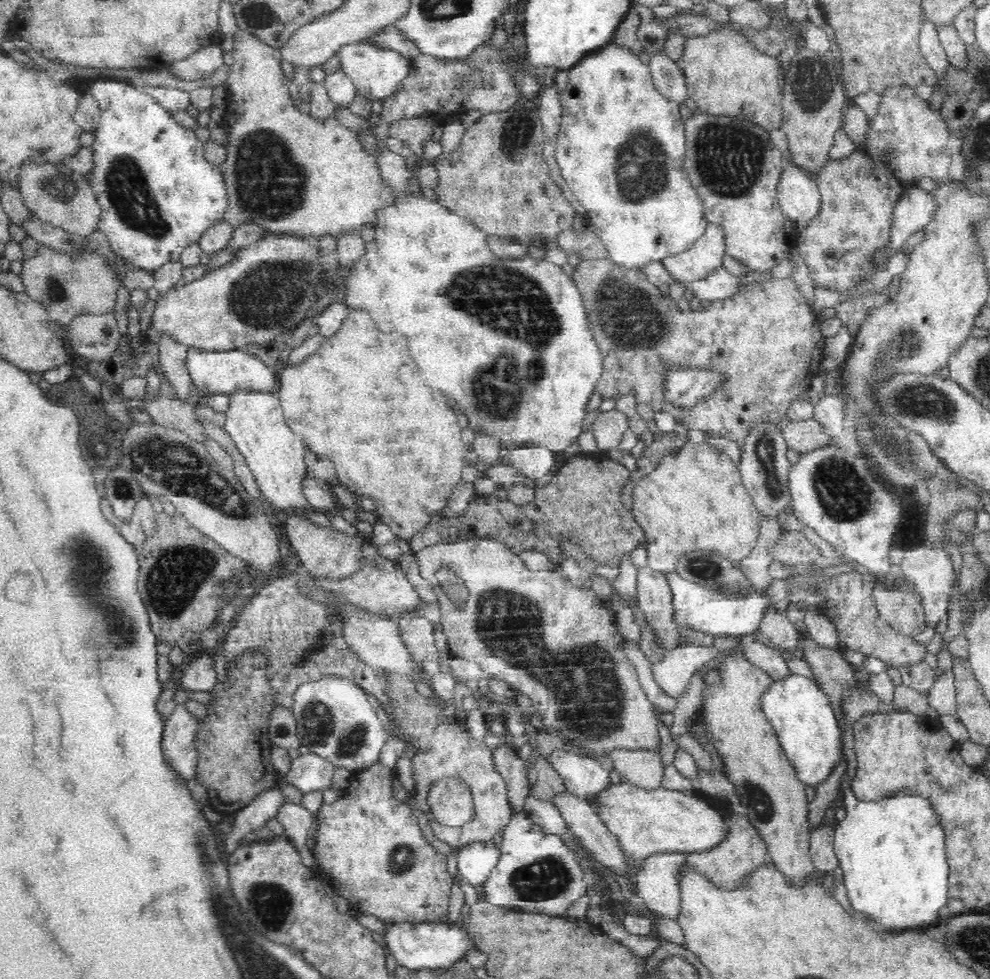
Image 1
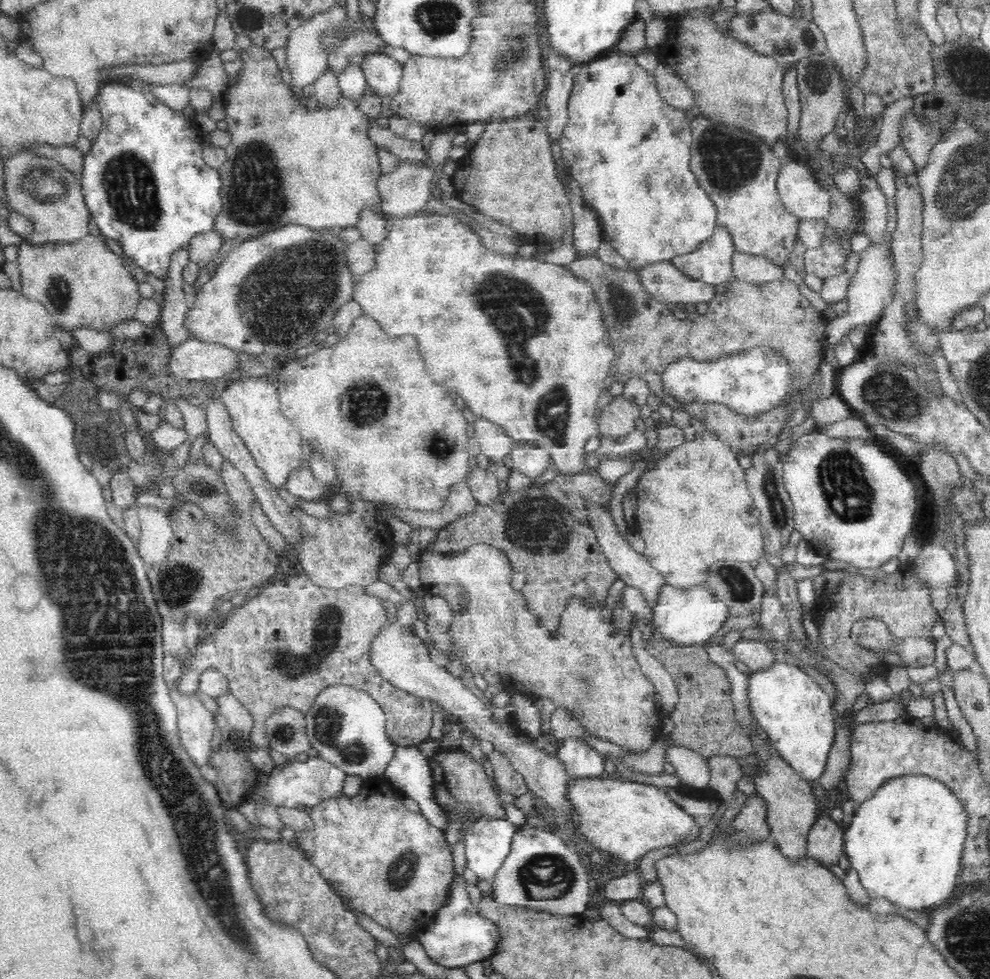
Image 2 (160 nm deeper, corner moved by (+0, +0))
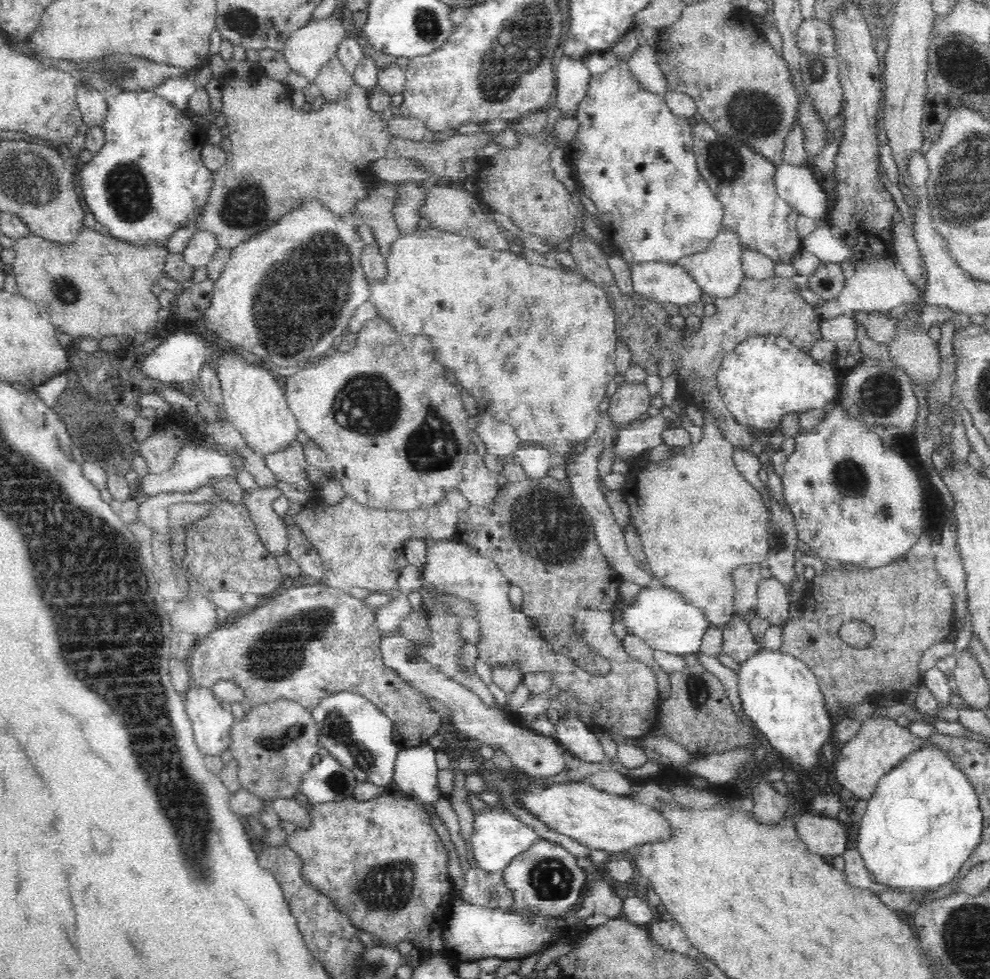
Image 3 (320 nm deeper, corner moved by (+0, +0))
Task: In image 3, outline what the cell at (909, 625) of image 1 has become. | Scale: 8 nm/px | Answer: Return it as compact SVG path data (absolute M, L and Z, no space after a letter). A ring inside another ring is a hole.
M922 536L917 544L902 558L876 570L850 571L828 569L816 572L814 584L806 590L802 603L802 615L789 620L783 628L782 654L799 658L818 677L820 690L824 693L826 707L830 714L838 715L842 705L857 706L866 697L875 698L880 690L892 689L896 692L910 690L912 684L920 684L924 678L918 664L925 650L946 640L957 617L954 598L950 588L946 588L941 576L934 570L934 552L930 552L930 538ZM850 621L864 621L874 627L876 638L868 647L859 649L850 646L840 638L841 626Z

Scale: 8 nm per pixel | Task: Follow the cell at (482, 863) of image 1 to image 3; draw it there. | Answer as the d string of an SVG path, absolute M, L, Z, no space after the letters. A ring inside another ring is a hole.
M486 808L475 813L473 832L471 833L471 862L482 872L498 872L504 870L510 861L524 852L536 838L540 837L536 831L524 822L519 822L510 813L500 813Z

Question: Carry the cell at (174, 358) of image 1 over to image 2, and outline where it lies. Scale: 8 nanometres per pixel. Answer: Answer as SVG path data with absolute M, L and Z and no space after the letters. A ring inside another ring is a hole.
M178 250L171 257L168 274L163 278L164 300L157 325L171 350L176 350L180 344L191 338L183 327L183 318L190 302L186 301L186 294L182 290L185 283L184 272L189 261L189 250Z

